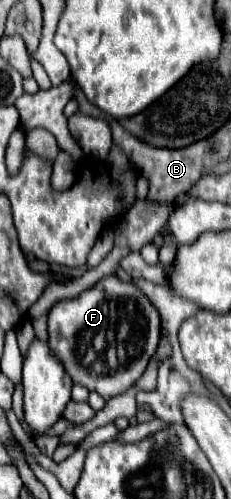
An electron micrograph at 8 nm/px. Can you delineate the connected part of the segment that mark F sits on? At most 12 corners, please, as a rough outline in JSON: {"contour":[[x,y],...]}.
{"contour":[[109,275],[55,303],[51,351],[111,399],[159,345],[157,307]]}

